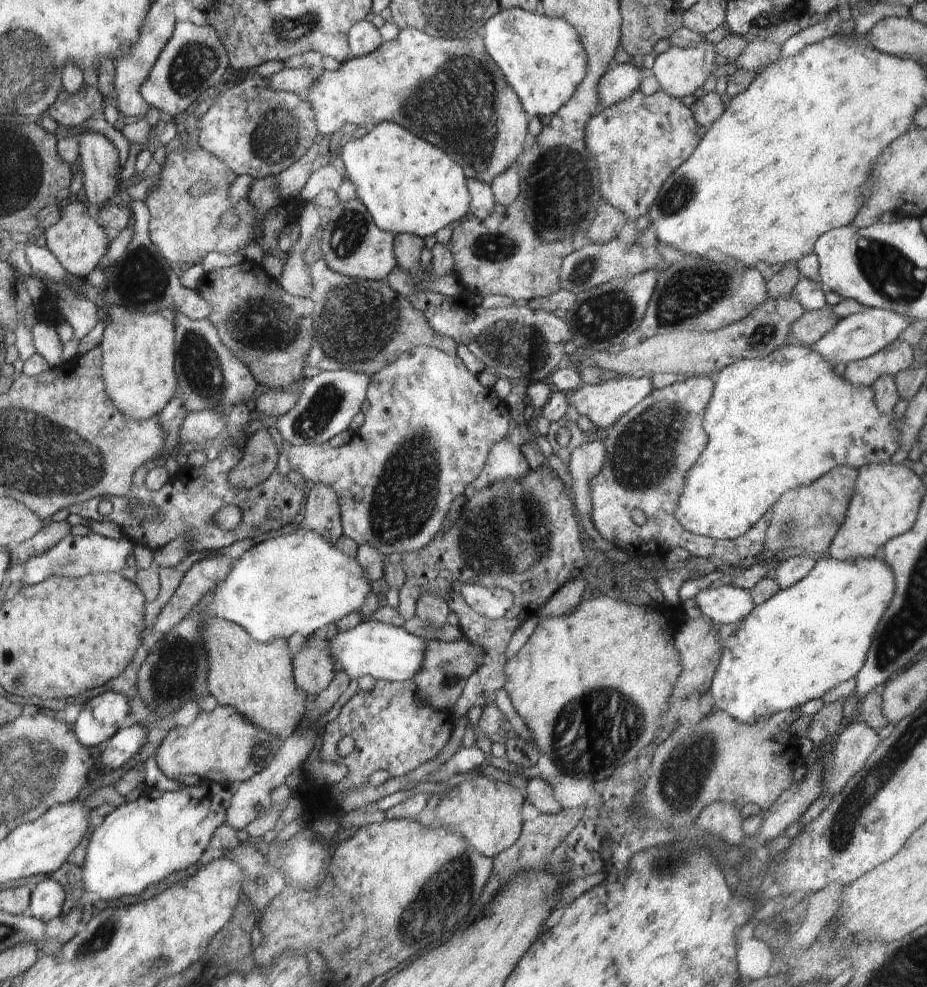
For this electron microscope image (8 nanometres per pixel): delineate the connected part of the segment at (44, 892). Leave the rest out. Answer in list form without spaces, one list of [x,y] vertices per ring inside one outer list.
[[[46,879],[32,890],[32,917],[44,922],[50,922],[60,917],[64,905],[64,890],[56,880]]]

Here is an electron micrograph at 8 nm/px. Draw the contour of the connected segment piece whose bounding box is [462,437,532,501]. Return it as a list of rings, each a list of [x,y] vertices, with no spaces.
[[[508,437],[496,442],[488,454],[484,468],[476,480],[472,480],[467,488],[464,488],[466,501],[476,496],[478,490],[488,488],[489,484],[496,484],[506,478],[520,478],[526,476],[532,470],[530,462],[522,454],[518,444],[512,444]]]

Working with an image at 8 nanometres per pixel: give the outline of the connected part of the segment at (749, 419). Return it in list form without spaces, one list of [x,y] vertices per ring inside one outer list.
[[[793,342],[787,343],[780,349],[768,354],[765,358],[736,360],[734,364],[722,368],[712,379],[714,381],[712,398],[708,400],[708,406],[706,406],[704,418],[702,418],[702,428],[706,432],[708,446],[700,454],[700,458],[698,458],[696,466],[692,468],[692,472],[688,474],[688,484],[684,488],[684,494],[678,494],[680,498],[678,498],[678,504],[676,504],[676,510],[674,510],[676,522],[680,524],[682,530],[690,532],[690,534],[708,536],[714,540],[738,539],[748,532],[769,511],[780,499],[780,496],[784,495],[786,490],[809,486],[812,482],[816,482],[820,476],[824,476],[826,472],[830,472],[836,466],[852,466],[853,468],[860,469],[866,465],[890,462],[893,454],[900,449],[900,430],[902,430],[902,426],[906,422],[906,416],[900,418],[900,416],[896,416],[894,411],[888,412],[888,414],[880,414],[876,410],[871,387],[864,388],[863,386],[848,384],[842,377],[840,369],[830,366],[811,347],[800,346],[800,344],[795,345]]]

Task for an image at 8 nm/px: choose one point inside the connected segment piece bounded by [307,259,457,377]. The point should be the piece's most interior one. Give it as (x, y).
(361, 325)

